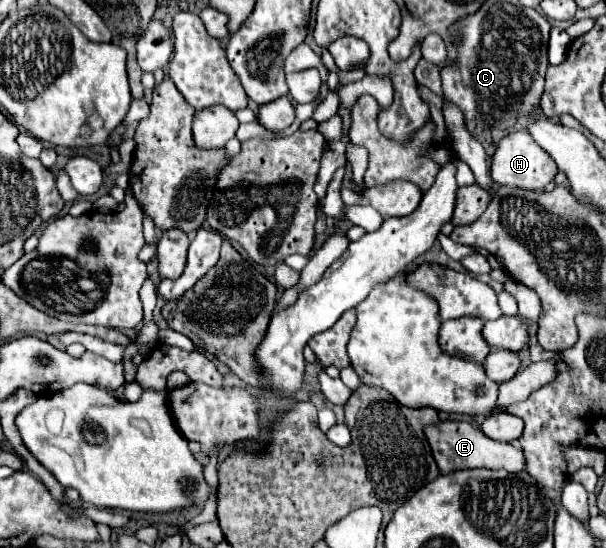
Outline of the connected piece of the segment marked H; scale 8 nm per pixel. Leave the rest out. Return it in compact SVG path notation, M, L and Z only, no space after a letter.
M512 132L504 136L492 156L492 180L496 184L508 184L518 186L526 190L542 190L558 172L558 166L554 166L554 160L530 138L528 132Z

